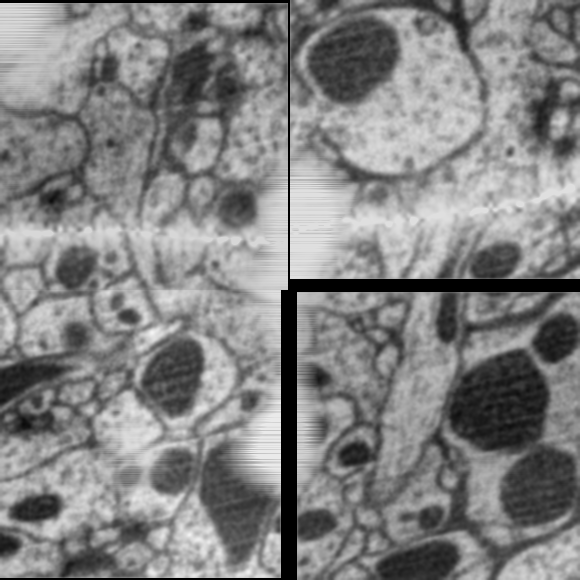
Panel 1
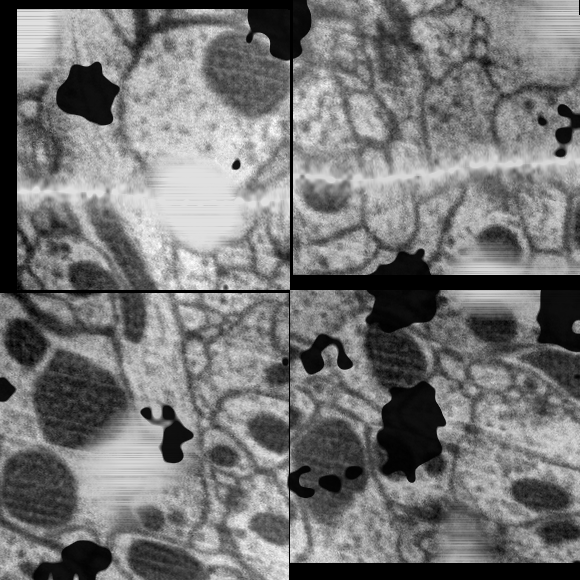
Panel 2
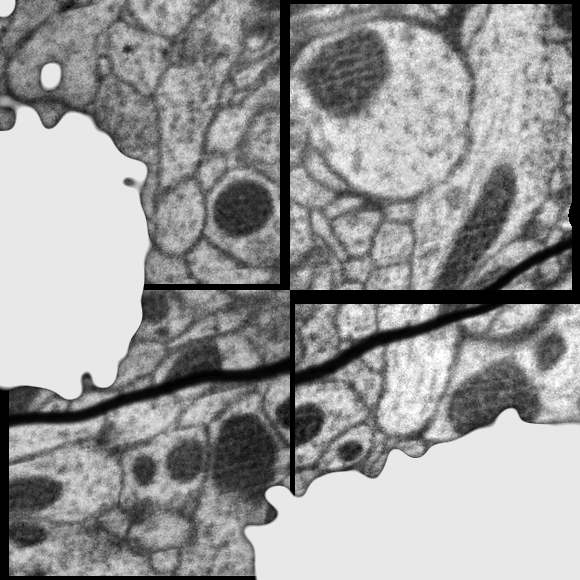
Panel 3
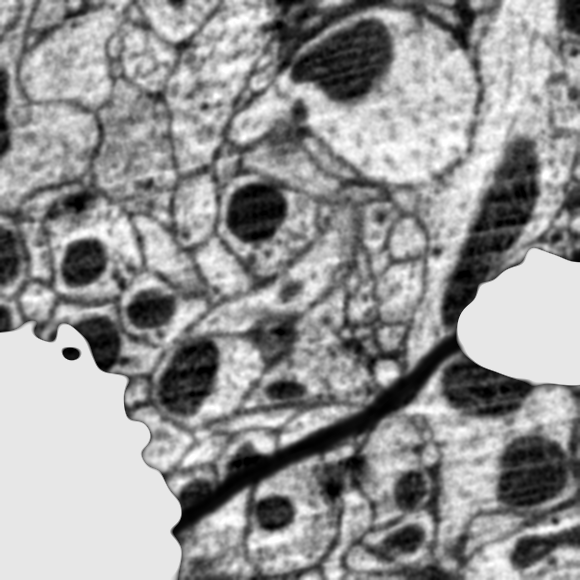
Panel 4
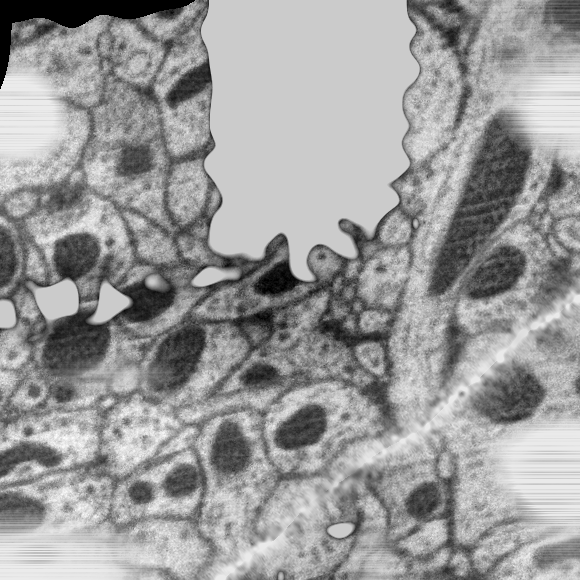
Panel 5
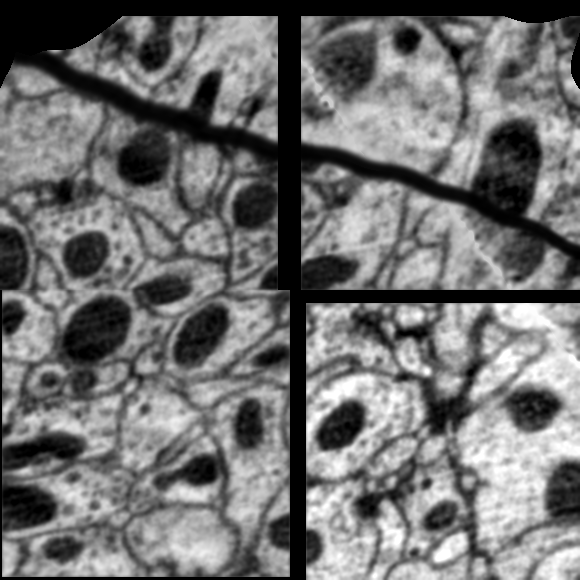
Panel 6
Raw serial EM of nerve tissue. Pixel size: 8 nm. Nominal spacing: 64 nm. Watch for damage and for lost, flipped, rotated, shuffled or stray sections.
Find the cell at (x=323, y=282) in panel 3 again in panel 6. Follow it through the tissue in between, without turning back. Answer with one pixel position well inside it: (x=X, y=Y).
(x=335, y=336)

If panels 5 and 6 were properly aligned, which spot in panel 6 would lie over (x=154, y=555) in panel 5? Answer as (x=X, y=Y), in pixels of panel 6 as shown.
(x=170, y=548)

